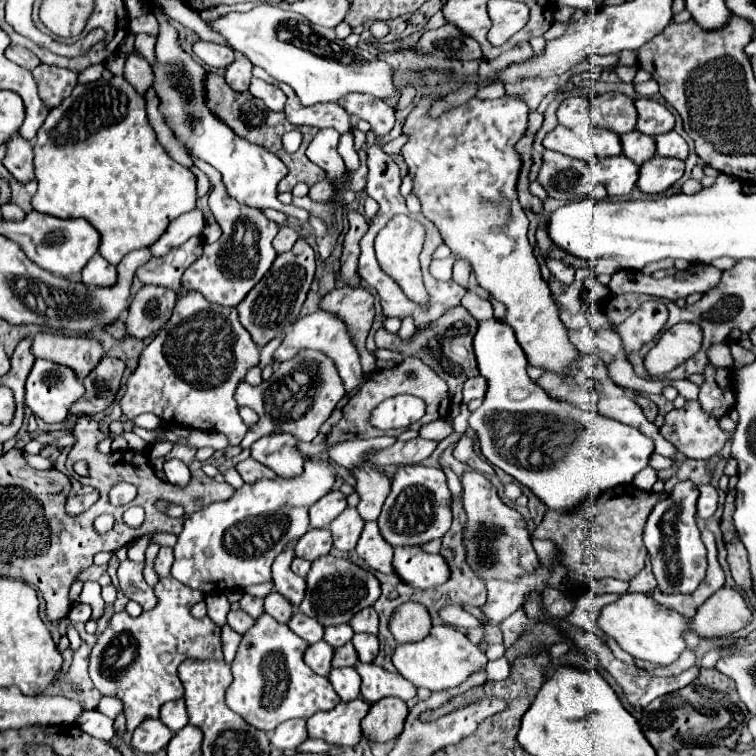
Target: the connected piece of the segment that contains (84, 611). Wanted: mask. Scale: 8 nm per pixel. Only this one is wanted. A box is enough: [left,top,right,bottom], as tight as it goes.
[69,604,91,624]

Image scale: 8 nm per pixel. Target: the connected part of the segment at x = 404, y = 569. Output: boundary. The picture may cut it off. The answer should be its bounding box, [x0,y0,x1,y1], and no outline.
[393,546,449,590]

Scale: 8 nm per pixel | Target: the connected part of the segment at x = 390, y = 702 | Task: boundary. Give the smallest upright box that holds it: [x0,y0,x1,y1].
[361,696,409,742]

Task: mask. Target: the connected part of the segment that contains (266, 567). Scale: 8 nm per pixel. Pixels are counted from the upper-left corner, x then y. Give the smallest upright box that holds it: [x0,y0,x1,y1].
[171,462,335,594]

